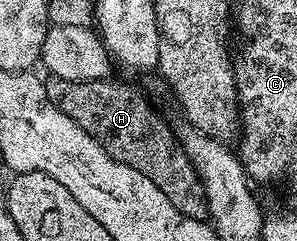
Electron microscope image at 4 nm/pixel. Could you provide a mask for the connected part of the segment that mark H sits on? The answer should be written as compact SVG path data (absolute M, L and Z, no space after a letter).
M49 77L45 81L45 90L51 103L55 103L63 115L75 119L75 123L79 123L87 135L94 137L111 159L127 163L127 167L135 167L135 171L147 175L147 179L151 179L151 183L171 199L175 211L191 219L206 220L209 208L201 177L191 159L187 159L174 126L169 126L161 118L160 111L135 86L113 80L72 81Z

